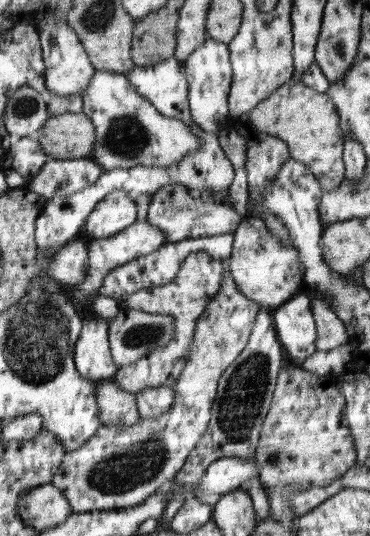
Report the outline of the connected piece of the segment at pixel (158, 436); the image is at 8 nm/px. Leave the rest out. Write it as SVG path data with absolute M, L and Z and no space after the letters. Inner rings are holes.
M228 259L223 262L222 283L216 297L212 298L205 313L199 318L196 327L195 341L193 341L191 357L180 374L180 379L172 386L175 402L164 416L154 420L141 419L134 426L102 426L86 445L79 450L67 453L59 467L58 473L51 484L59 488L69 503L73 513L84 513L95 510L127 510L127 507L138 506L154 494L164 482L174 480L176 474L187 463L191 452L199 445L200 439L207 431L211 422L214 399L218 391L218 383L227 367L239 357L244 347L250 341L251 331L254 329L255 319L262 307L259 303L248 299L237 286Z

